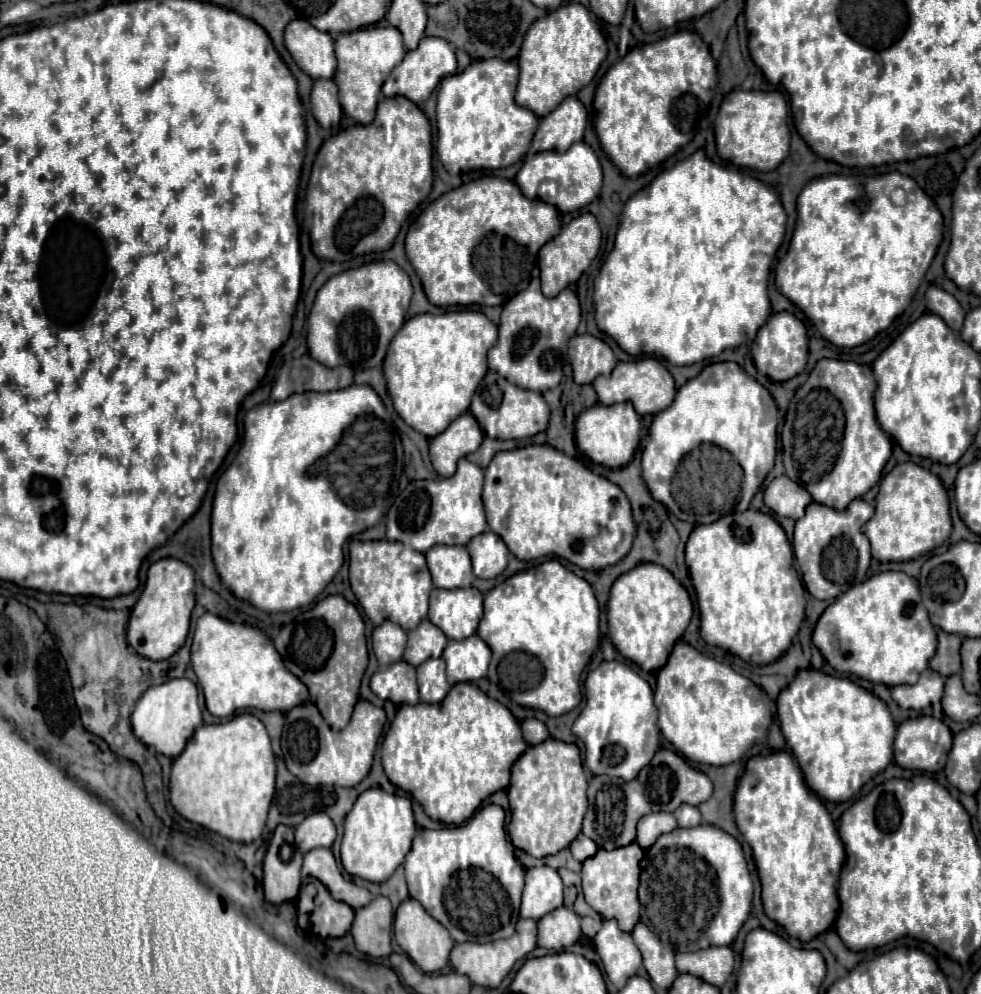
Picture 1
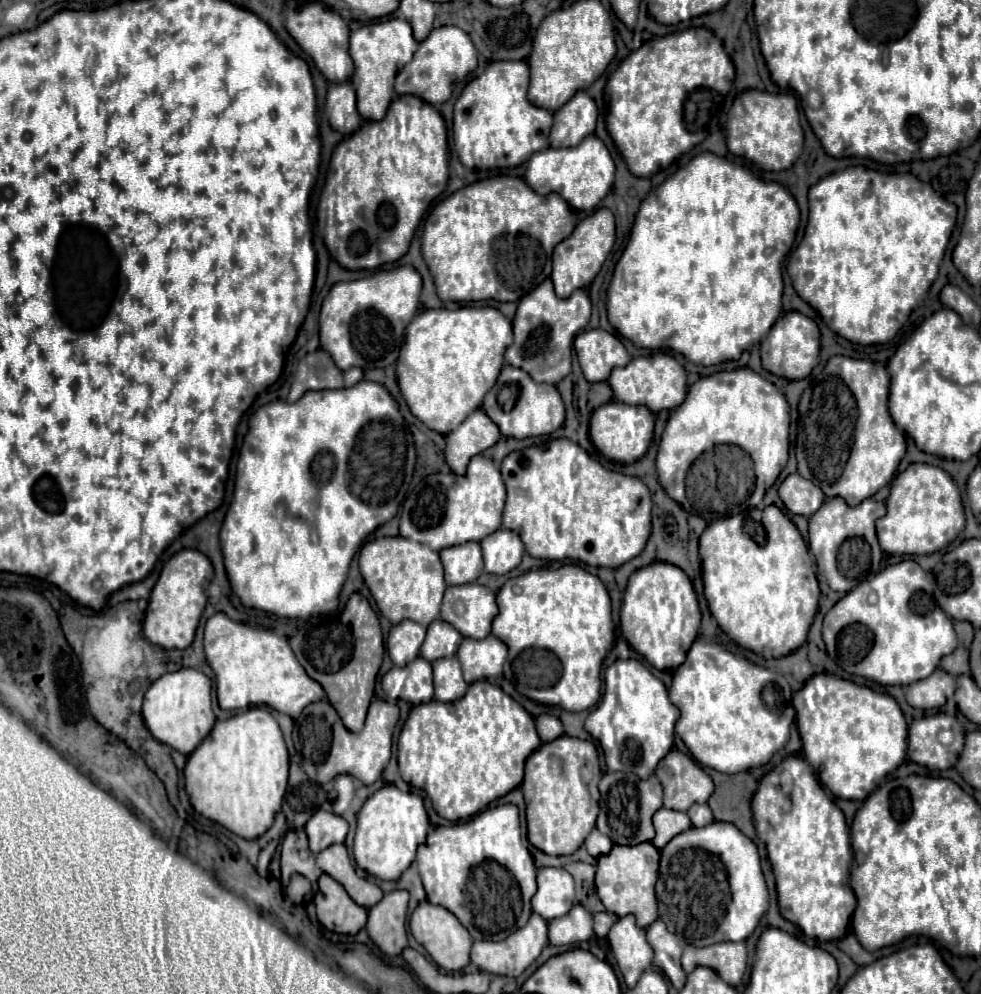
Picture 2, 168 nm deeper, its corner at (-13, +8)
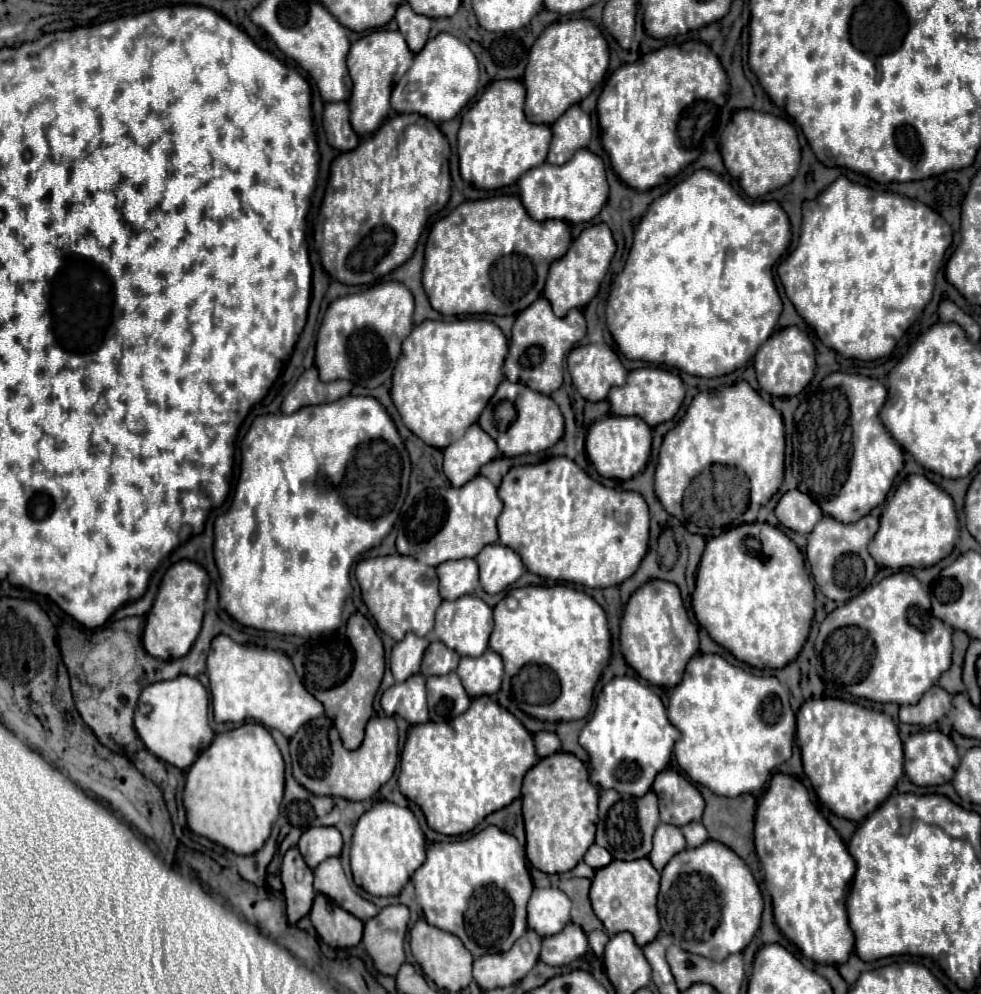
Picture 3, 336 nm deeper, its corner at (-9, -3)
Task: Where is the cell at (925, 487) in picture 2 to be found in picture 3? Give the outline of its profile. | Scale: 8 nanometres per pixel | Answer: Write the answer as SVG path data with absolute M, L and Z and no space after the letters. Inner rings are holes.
M913 474L913 476L907 476L897 486L893 498L885 502L885 508L881 514L881 526L869 544L869 552L873 560L885 568L927 568L953 552L953 546L955 546L953 542L957 540L957 534L959 534L959 522L957 522L957 512L951 496L943 488L929 482L925 476Z

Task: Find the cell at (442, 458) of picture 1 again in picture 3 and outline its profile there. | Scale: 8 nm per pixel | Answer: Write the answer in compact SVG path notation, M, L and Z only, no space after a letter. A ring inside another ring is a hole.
M473 424L471 428L467 428L463 438L443 450L443 456L443 472L449 482L459 488L467 480L475 478L483 464L495 460L499 456L499 450L495 440L491 440L487 432L483 432L479 424Z

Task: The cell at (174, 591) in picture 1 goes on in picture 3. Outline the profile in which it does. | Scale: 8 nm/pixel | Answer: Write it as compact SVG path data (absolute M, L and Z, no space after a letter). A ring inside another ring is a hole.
M181 560L165 572L161 588L151 608L153 618L147 618L143 632L143 644L151 656L161 660L171 660L171 658L183 658L191 650L201 630L207 588L209 588L209 576L205 568L201 568L195 562Z

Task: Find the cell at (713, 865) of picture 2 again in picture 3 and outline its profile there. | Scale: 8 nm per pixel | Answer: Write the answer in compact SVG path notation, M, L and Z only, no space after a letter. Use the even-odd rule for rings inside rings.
M707 840L699 848L687 848L675 854L661 872L661 890L659 890L659 918L661 928L673 944L681 946L687 952L707 956L711 960L725 960L731 954L743 952L743 948L753 940L759 930L763 898L759 886L749 870L749 866L727 846Z

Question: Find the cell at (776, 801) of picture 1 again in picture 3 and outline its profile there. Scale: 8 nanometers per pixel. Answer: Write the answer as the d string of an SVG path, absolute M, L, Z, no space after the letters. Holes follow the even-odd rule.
M775 774L755 814L755 846L764 873L764 886L773 898L777 928L809 960L821 964L843 964L851 956L855 936L849 928L846 892L855 874L855 860L847 852L835 828L811 804L807 788L793 776Z

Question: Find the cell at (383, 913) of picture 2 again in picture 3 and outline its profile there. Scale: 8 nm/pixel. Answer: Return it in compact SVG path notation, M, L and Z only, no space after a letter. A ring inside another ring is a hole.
M403 904L387 906L365 922L363 944L379 974L395 976L405 962L403 942L409 924L409 908Z

